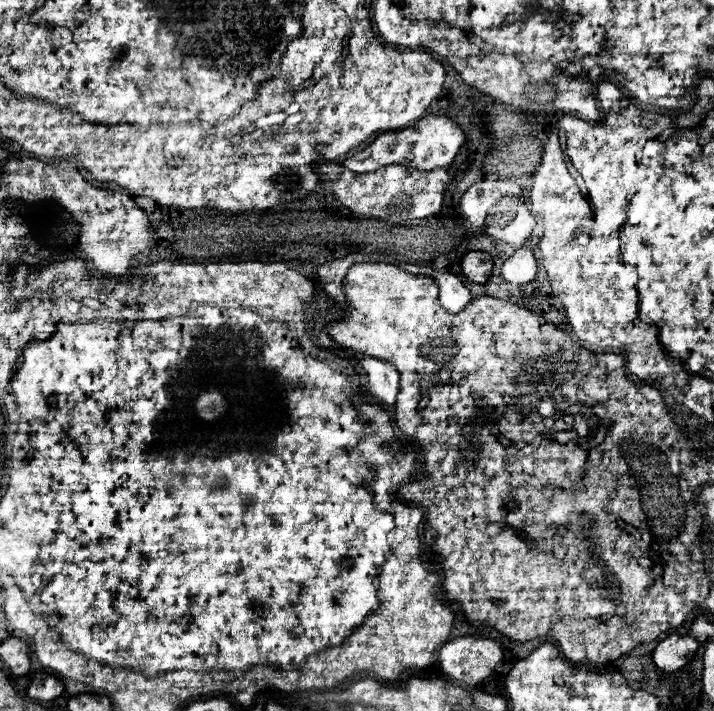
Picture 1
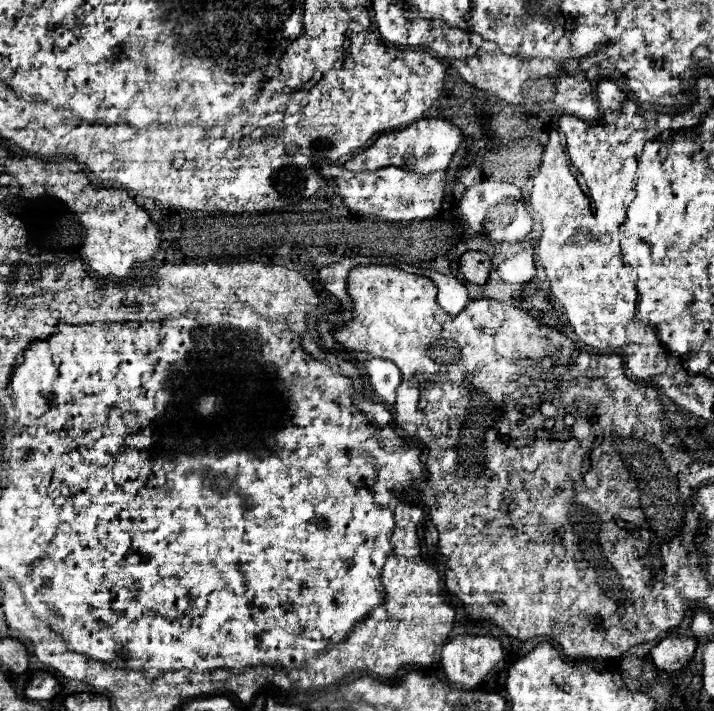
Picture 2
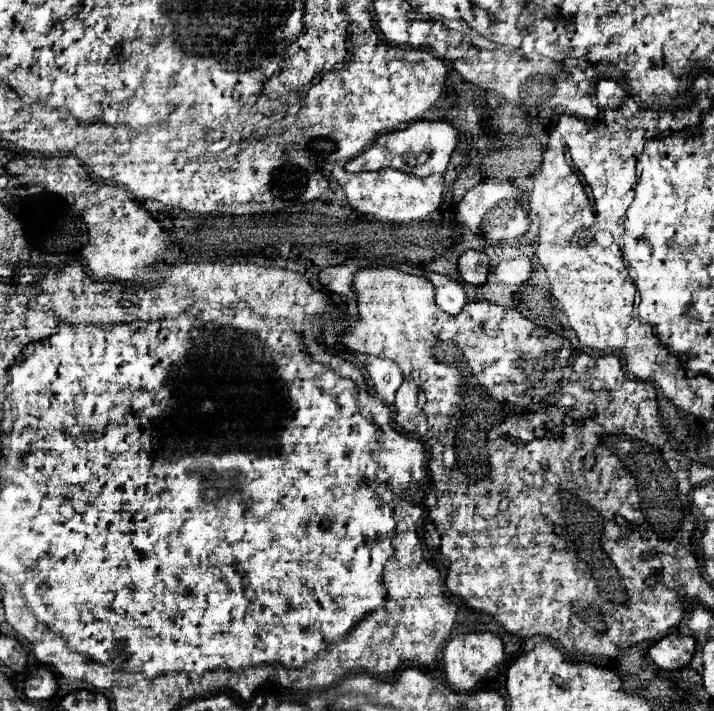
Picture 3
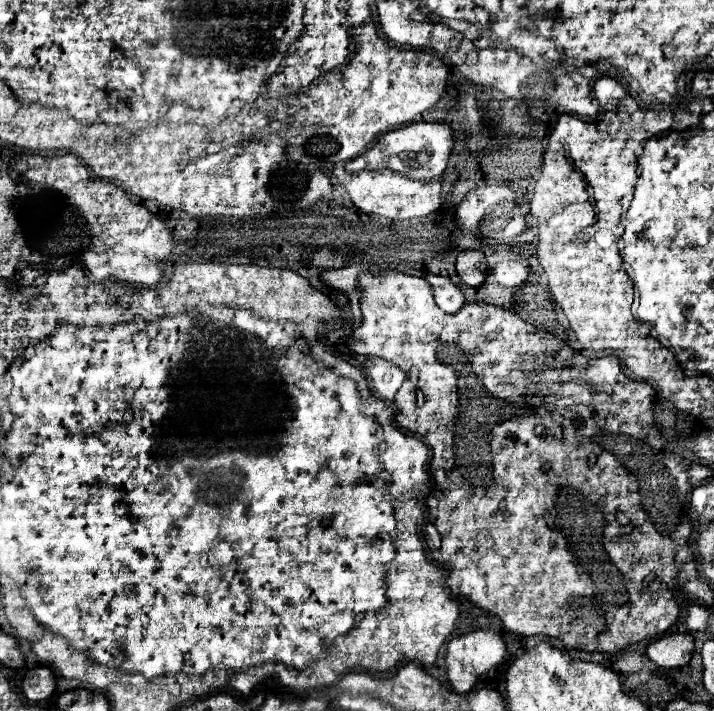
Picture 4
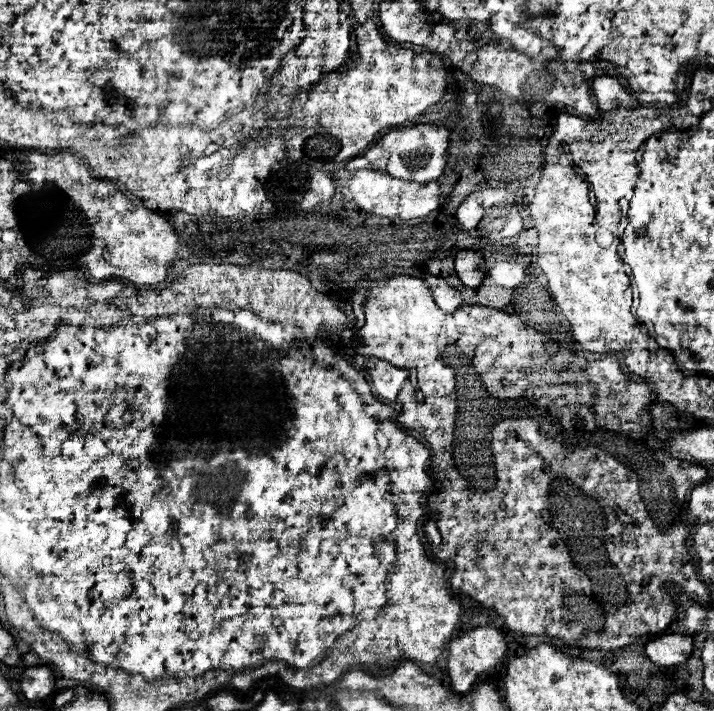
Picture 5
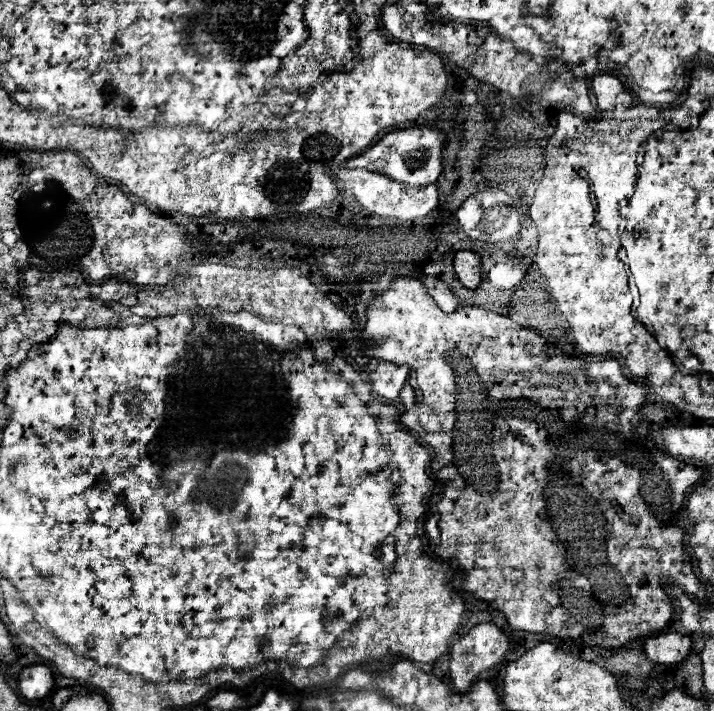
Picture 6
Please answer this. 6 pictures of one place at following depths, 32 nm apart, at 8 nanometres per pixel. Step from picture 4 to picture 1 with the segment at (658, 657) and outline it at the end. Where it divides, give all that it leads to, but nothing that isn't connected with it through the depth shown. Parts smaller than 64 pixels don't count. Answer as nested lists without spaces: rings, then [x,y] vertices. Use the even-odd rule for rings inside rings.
[[[668,636],[666,640],[662,640],[654,652],[652,652],[652,660],[660,670],[666,672],[674,672],[684,668],[692,656],[698,650],[698,640],[696,638],[688,638],[688,636]]]

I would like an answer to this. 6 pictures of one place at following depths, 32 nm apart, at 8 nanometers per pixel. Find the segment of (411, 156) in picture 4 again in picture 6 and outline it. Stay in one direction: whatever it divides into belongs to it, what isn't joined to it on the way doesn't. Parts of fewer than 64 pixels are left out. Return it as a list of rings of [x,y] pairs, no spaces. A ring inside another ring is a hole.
[[[416,128],[416,130],[390,132],[364,154],[350,158],[346,168],[362,168],[368,172],[384,174],[396,182],[404,182],[410,186],[426,186],[426,184],[434,184],[442,172],[442,160],[440,160],[442,146],[444,146],[444,134],[438,130]]]

